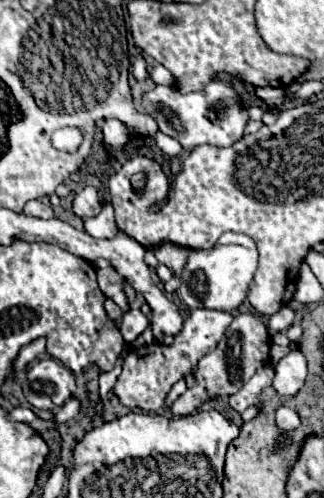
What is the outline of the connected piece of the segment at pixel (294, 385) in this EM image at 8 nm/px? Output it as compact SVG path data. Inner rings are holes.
M291 351L275 365L273 387L281 395L295 395L307 375L307 361L301 351Z

